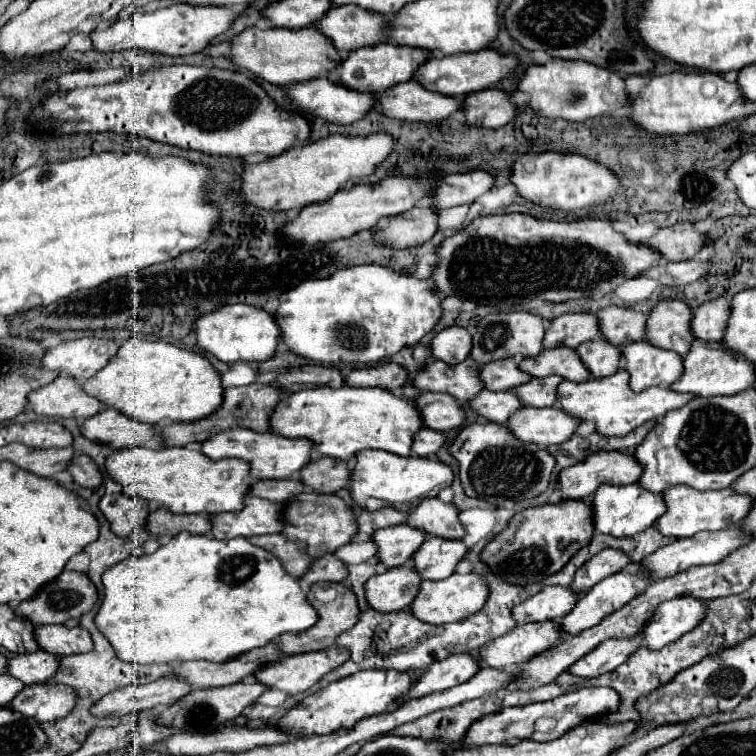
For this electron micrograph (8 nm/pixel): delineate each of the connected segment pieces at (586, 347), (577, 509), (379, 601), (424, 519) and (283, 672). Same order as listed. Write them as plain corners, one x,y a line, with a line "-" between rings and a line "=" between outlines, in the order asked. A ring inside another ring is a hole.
593,340
585,342
577,348
577,354
585,368
589,368
593,378
605,378
611,376
613,372
619,370
619,360
621,360
621,350
613,344
605,344
605,340
=
565,500
559,504
525,508
517,512
509,520
507,528
485,544
479,558
491,568
493,574
509,584
539,584
547,576
557,574
575,552
591,542
591,536
593,520
589,514
589,506
579,500
=
391,568
365,582
365,598
377,612
399,612
411,606
421,576
413,568
=
425,498
409,514
407,524
437,538
461,540
465,536
465,530
459,524
457,516
459,510
453,504
441,504
437,498
=
333,646
319,652
305,652
283,656
281,660
259,668
253,676
267,688
277,688
287,694
299,694
309,690
327,672
349,660
349,650

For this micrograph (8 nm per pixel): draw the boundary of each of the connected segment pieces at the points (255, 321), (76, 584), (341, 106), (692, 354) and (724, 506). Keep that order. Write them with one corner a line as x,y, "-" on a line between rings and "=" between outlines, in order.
233,304
225,308
217,308
217,312
209,312
209,316
199,316
193,324
195,344
213,354
217,360
233,364
233,362
263,362
269,360
279,346
281,332
273,322
273,314
247,306
247,304
=
63,570
53,582
45,584
33,598
21,602
15,612
17,616
29,620
33,626
41,624
65,624
69,618
79,618
81,614
89,612
97,602
97,590
83,572
69,572
=
315,78
315,80
307,80
307,82
299,82
287,88
289,98
303,108
307,114
315,114
323,120
335,122
335,124
351,124
361,120
363,116
367,116
371,110
377,108
377,94
363,94
359,90
351,90
345,88
343,84
331,82
327,78
=
695,340
689,348
689,352
683,356
683,374
677,382
673,382
669,388
681,394
693,394
699,398
711,398
711,396
731,396
745,388
751,388
755,382
755,366
747,362
741,354
725,350
719,342
701,342
=
673,486
673,488
667,488
667,492
661,492
661,496
665,500
667,510
655,522
655,528
663,536
673,536
673,538
689,538
689,536
695,536
697,532
703,532
703,530
717,532
717,530
737,526
747,516
749,506
751,506
749,496
735,494
729,488
697,492
697,490
689,488
689,486

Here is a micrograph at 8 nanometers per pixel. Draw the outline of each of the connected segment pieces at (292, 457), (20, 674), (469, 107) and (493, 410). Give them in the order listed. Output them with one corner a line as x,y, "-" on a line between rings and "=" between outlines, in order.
233,428
209,436
209,440
201,442
201,452
211,460
221,458
241,458
251,466
251,478
295,478
295,474
309,462
313,444
307,438
285,438
273,432
249,432
245,428
=
37,650
33,654
13,654
7,662
7,674
23,684
41,684
55,676
59,658
49,652
=
489,88
465,96
463,114
467,118
467,124
471,126
501,128
517,116
517,106
511,102
509,92
=
481,390
473,400
467,402
467,406
489,422
505,424
507,418
517,408
521,408
521,402
517,400
517,396
513,392
487,392
487,390

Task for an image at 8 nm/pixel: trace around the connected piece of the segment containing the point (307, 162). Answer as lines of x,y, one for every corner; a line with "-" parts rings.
385,132
367,136
331,134
301,148
285,150
283,154
269,158
261,164
247,164
243,174
243,194
251,204
267,210
291,210
305,208
319,202
317,198
335,196
335,192
351,178
367,178
375,174
377,166
393,152
393,138

